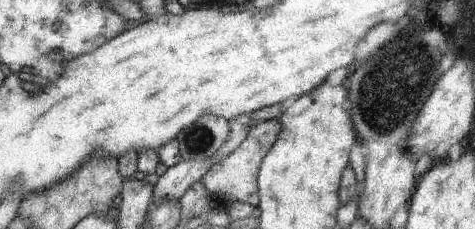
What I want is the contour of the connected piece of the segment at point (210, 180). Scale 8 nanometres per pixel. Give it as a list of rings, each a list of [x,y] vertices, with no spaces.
[[[278,119],[254,122],[248,130],[246,139],[226,158],[215,165],[199,180],[209,192],[209,201],[215,203],[223,199],[225,202],[246,203],[251,207],[258,207],[259,188],[257,176],[262,159],[272,145],[277,141],[282,125]]]

